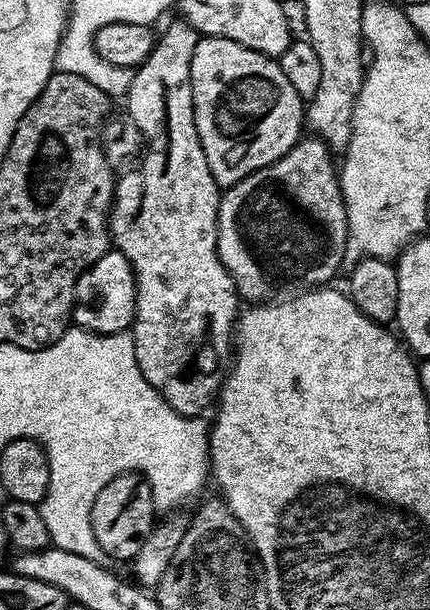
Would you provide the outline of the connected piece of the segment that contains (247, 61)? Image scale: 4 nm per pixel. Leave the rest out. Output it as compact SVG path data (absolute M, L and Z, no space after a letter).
M199 36L196 51L192 51L190 82L200 147L204 147L204 159L208 159L208 167L220 187L235 185L257 169L276 163L276 159L285 155L303 136L303 99L296 95L275 58L266 57L240 43L232 43L232 39Z

